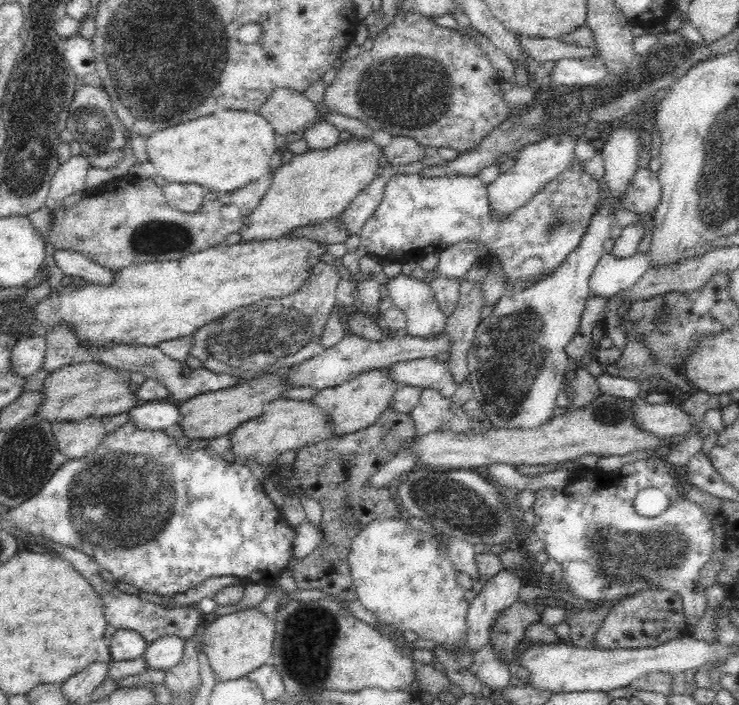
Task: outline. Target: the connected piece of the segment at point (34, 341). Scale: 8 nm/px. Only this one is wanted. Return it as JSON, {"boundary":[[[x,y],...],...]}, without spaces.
{"boundary":[[[28,336],[18,339],[11,350],[11,369],[20,376],[28,377],[41,368],[46,350],[46,337]]]}

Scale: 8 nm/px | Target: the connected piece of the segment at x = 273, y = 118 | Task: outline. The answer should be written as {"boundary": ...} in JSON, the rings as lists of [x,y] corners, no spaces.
{"boundary":[[[276,88],[257,113],[266,118],[280,136],[299,135],[307,126],[321,119],[322,114],[319,105],[308,100],[305,93],[290,88]]]}

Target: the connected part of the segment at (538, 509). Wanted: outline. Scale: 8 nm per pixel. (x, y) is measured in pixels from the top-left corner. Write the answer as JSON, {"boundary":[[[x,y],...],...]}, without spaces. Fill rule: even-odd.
{"boundary":[[[646,458],[646,460],[636,460],[632,464],[624,464],[621,468],[610,470],[610,472],[604,472],[604,470],[599,470],[597,467],[580,469],[578,472],[568,481],[568,483],[563,487],[556,488],[542,488],[535,492],[535,500],[533,503],[534,508],[534,525],[533,525],[533,537],[538,538],[544,542],[544,549],[548,553],[550,559],[555,560],[560,564],[563,572],[563,585],[566,586],[566,590],[573,596],[579,598],[579,600],[585,602],[617,602],[626,598],[626,596],[632,596],[634,592],[640,592],[640,590],[646,590],[646,588],[664,588],[665,590],[671,590],[673,594],[679,596],[683,600],[684,614],[685,616],[685,626],[687,627],[688,633],[690,633],[694,626],[698,624],[702,614],[706,612],[708,608],[708,603],[706,603],[706,591],[704,589],[698,589],[698,580],[700,580],[700,570],[704,565],[711,560],[710,556],[712,550],[714,550],[713,540],[714,531],[710,519],[705,515],[702,507],[698,504],[688,501],[686,497],[680,496],[680,490],[678,490],[678,484],[676,484],[675,479],[670,474],[670,464],[663,460],[663,458]],[[643,488],[659,488],[666,494],[669,500],[669,505],[662,514],[652,518],[646,518],[645,516],[640,516],[635,511],[634,499],[636,494],[640,492]]]}

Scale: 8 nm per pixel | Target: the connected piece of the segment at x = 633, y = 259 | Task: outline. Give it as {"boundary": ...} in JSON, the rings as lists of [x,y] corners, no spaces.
{"boundary":[[[638,252],[629,258],[615,258],[604,254],[589,278],[591,296],[610,299],[619,291],[632,288],[650,268],[649,252]]]}

